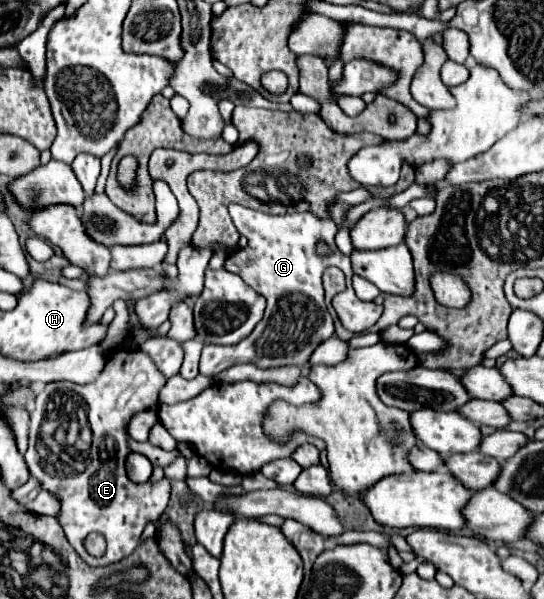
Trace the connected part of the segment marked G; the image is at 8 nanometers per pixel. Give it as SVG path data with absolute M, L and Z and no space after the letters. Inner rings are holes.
M239 204L229 206L229 214L233 218L235 228L239 234L243 234L249 244L243 250L235 250L227 256L223 268L229 272L241 276L253 290L263 294L267 298L267 312L263 320L255 326L255 330L233 346L215 346L205 344L199 372L203 376L215 378L213 374L219 374L235 364L255 364L259 368L275 368L275 366L287 366L307 364L311 352L329 336L333 336L333 318L327 312L325 300L323 300L323 286L321 286L321 274L327 266L337 266L343 271L346 278L346 288L341 294L333 298L333 308L343 322L343 326L355 334L365 332L371 328L383 314L383 306L373 301L359 300L352 288L351 260L335 246L335 232L337 226L333 220L319 220L311 212L307 214L287 214L287 216L271 216L263 212L249 210ZM317 240L325 240L333 254L327 258L319 258L315 254Z

